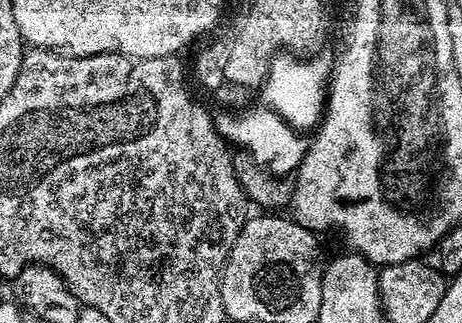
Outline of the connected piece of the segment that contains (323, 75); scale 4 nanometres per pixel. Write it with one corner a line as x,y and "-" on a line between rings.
324,47
318,50
312,59
298,59
292,54
282,53
271,61
265,82
266,89
273,91
271,108
298,131
312,130
322,120
335,62
335,53
329,49

